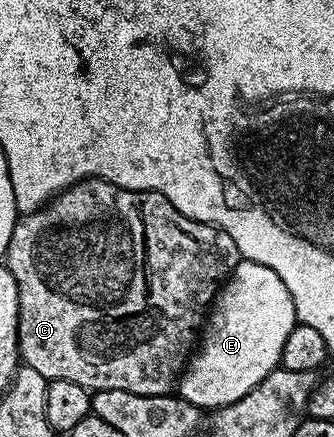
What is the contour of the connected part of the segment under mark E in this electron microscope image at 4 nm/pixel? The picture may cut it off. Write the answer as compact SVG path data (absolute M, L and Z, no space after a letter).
M242 259L211 304L199 346L179 376L180 398L202 409L216 409L247 397L267 373L281 367L283 345L297 324L291 293L279 281L279 273Z

